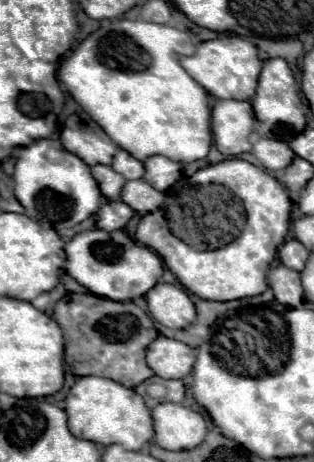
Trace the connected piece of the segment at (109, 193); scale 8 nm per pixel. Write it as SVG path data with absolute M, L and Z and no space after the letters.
M103 164L93 166L91 174L97 180L101 194L107 200L119 200L121 198L121 190L123 190L127 180L121 174L117 174L115 170L111 170L111 166L103 166Z

